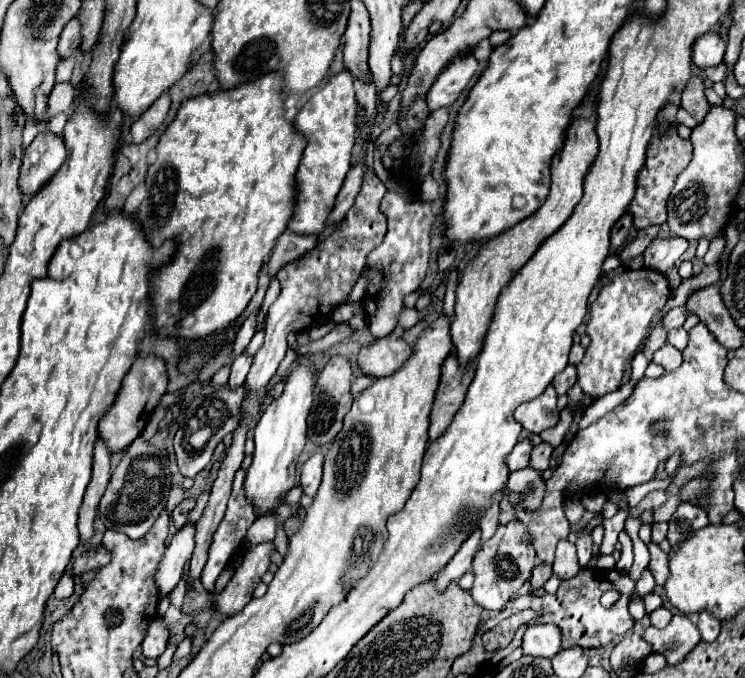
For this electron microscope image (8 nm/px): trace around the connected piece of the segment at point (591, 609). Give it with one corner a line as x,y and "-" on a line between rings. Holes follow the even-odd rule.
582,568
574,578
560,582
558,590
554,594
542,594
542,596
526,596
526,608
540,608
544,610
544,616
540,622
556,624
562,632
562,648
582,646
582,648
602,648
612,642
614,636
626,634
634,620
628,614
630,594
634,590
634,582
616,570
600,570
600,568
-
606,590
618,590
620,600
614,608
604,608
600,604
600,596

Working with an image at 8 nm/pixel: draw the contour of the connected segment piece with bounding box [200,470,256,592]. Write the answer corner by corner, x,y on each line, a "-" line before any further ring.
238,470
236,472
236,478
234,478
234,486
232,486
232,494
230,494
230,500
228,500
228,510
218,526
218,530
214,532
214,540
210,544
210,552
208,552
208,562
200,574
200,580
202,580
202,586
206,592
212,592
214,590
214,582
218,578
218,574
234,560
234,556
238,554
238,550
242,550
242,542
244,542
244,536
246,536
246,530
252,526
254,522
254,508
250,506
246,494
244,494
244,478
246,478
246,472
244,470

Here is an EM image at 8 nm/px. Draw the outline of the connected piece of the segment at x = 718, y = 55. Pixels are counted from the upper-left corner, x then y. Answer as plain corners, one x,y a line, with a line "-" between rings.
706,32
700,38
696,38
692,46
692,60
698,68
708,68
708,66
718,66
724,58
724,48
726,42
718,36
718,32

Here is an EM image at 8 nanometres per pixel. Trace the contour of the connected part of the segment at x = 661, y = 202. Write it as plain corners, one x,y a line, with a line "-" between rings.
656,124
654,134
650,138
650,144
646,148
646,162
644,162
642,170
638,172
636,196
632,198
632,202
626,208
626,212
632,216
634,226
638,230
652,226
652,224
664,224
666,222
666,202
668,202
670,190
672,190
678,174
688,166
690,160
692,160
692,142
680,138
674,126
668,126
666,130
662,130

